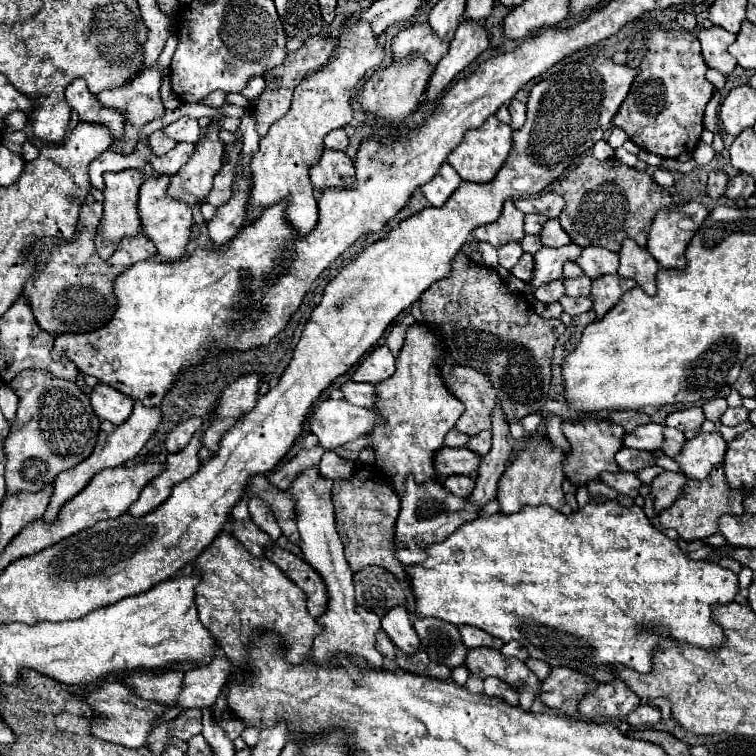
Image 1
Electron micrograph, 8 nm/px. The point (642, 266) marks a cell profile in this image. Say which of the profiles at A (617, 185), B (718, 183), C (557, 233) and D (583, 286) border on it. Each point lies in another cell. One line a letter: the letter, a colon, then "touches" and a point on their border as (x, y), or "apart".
A: touches (632, 240)
B: apart
C: apart
D: apart

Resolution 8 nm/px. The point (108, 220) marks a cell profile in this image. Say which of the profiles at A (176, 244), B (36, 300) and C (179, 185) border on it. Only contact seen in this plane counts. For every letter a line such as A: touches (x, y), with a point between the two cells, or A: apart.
A: touches (137, 205)
B: touches (119, 242)
C: apart

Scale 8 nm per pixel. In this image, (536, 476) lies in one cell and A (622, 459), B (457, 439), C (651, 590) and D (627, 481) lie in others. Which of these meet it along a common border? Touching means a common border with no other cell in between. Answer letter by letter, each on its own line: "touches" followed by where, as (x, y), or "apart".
A: apart
B: apart
C: touches (531, 505)
D: apart

